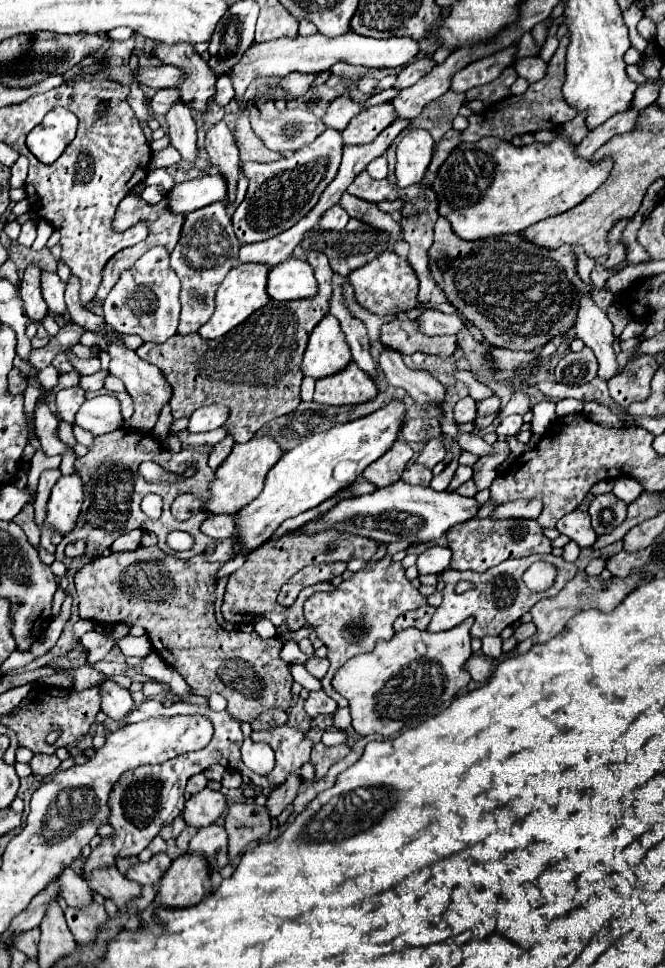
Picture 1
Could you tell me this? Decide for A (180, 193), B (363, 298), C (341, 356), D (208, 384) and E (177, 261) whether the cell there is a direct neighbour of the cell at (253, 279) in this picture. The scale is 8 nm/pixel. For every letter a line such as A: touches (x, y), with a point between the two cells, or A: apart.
A: apart
B: apart
C: apart
D: touches (232, 328)
E: touches (214, 296)

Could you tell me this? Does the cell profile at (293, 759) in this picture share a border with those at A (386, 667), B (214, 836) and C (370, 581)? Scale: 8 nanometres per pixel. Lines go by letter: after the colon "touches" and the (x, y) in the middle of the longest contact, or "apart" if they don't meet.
A: apart
B: apart
C: apart

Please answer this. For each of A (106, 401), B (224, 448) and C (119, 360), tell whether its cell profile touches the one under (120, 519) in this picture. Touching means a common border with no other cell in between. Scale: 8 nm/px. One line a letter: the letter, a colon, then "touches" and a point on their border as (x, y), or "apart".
A: touches (109, 432)
B: touches (208, 464)
C: touches (135, 430)

